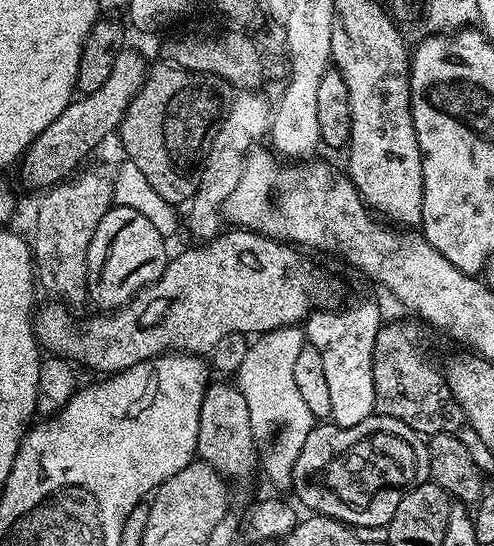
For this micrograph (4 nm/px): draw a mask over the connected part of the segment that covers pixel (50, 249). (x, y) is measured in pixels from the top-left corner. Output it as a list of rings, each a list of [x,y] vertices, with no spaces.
[[[83,172],[41,195],[44,197],[36,208],[36,233],[30,236],[39,287],[68,306],[88,300],[86,254],[90,250],[90,238],[94,238],[98,222],[102,222],[114,204],[113,181],[100,172]]]

